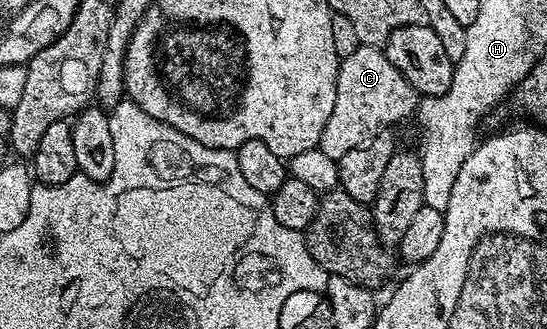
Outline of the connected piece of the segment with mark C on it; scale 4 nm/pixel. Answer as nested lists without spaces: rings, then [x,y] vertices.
[[[361,45],[350,53],[350,57],[340,60],[338,81],[334,93],[334,113],[322,129],[319,149],[326,157],[339,161],[350,153],[350,149],[361,147],[381,131],[391,128],[391,123],[400,123],[411,116],[420,105],[421,96],[402,77],[400,70],[384,55],[380,47]]]

